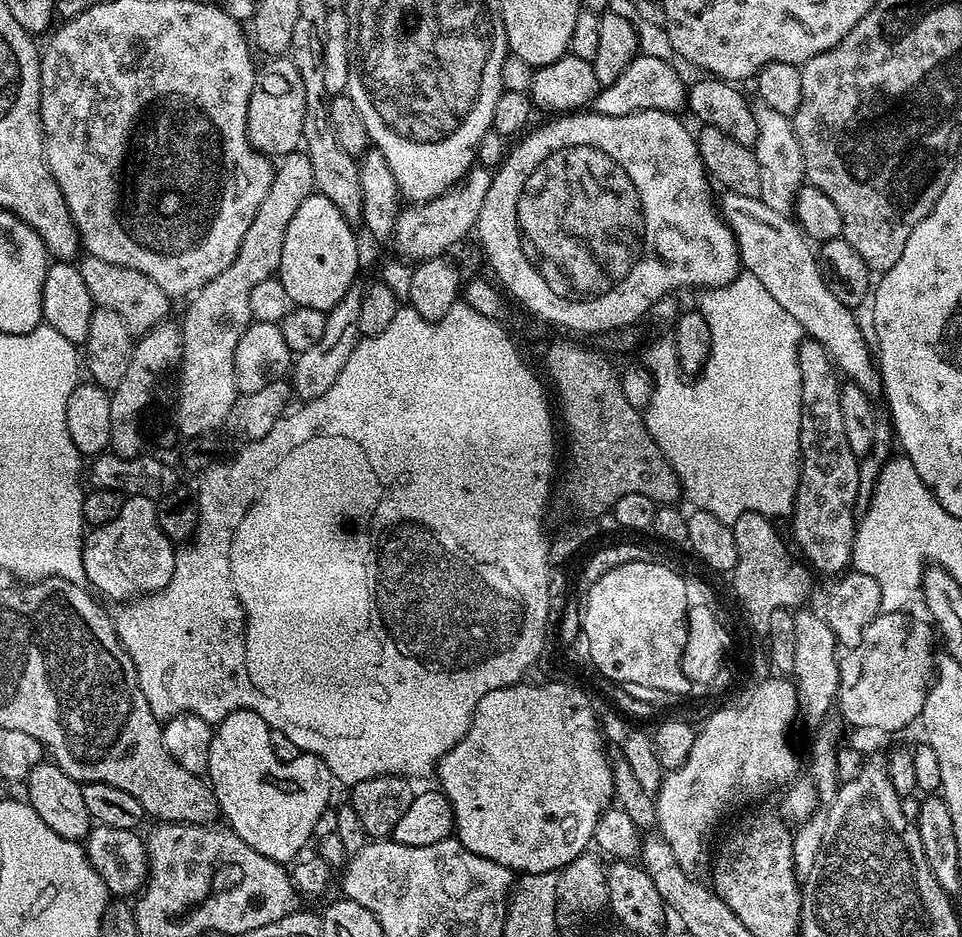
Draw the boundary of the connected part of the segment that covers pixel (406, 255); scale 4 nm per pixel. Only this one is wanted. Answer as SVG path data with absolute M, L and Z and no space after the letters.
M474 166L460 183L455 184L440 196L415 206L401 207L396 215L396 225L392 228L390 244L396 247L395 255L409 262L429 260L435 256L451 253L455 244L460 244L469 235L473 235L476 220L480 217L482 202L490 179L489 169Z

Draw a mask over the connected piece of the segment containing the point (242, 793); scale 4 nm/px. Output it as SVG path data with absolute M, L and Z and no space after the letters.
M238 710L237 712L232 712L228 717L215 725L212 737L210 738L206 779L213 794L216 796L216 806L219 815L221 817L225 816L228 819L225 820L227 827L231 828L234 834L238 834L238 838L242 838L242 842L246 842L246 846L258 850L258 854L274 859L280 864L287 865L289 862L295 861L309 847L307 844L308 840L311 841L313 839L312 831L314 830L314 822L318 822L318 818L330 807L331 800L328 799L332 796L334 781L330 770L326 766L326 762L322 762L322 758L318 758L317 756L296 754L293 760L279 760L276 757L275 750L272 749L272 739L274 739L274 736L268 727L268 723L257 712L254 710Z

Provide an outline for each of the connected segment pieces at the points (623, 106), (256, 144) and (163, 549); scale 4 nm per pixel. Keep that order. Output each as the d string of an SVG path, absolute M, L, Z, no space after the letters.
M637 54L610 82L610 86L601 88L594 101L594 110L603 116L625 116L642 110L662 110L663 112L679 113L687 105L688 89L686 80L676 73L674 63L662 58L648 57Z
M272 58L268 65L261 67L256 73L254 90L250 94L250 106L246 110L246 130L248 141L256 151L269 158L279 158L297 151L302 144L302 118L306 118L306 90L302 87L302 74L298 74L298 66L290 58Z
M129 496L114 522L106 522L85 535L84 580L105 601L138 600L168 585L174 574L176 553L172 541L162 534L162 526L158 526L156 500L151 496Z

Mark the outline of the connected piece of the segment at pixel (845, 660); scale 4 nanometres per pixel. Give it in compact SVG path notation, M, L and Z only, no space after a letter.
M905 611L878 613L865 627L859 644L839 659L836 708L850 725L900 730L923 715L925 694L934 674L934 632L927 621L908 615Z

